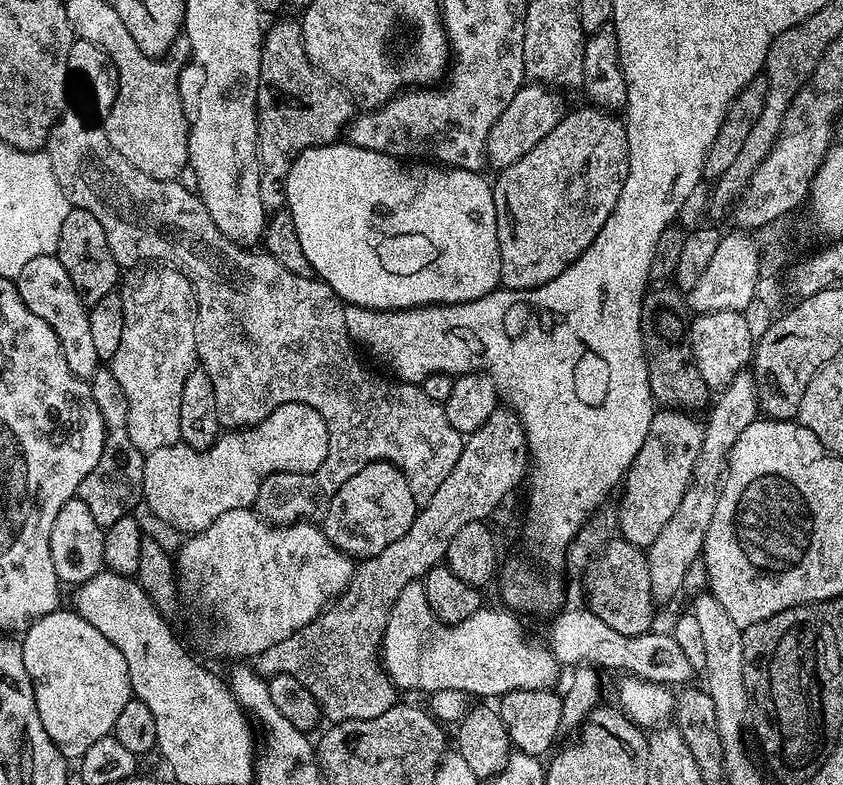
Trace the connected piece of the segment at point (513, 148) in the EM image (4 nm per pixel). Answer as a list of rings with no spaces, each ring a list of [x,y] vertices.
[[[535,82],[525,83],[518,94],[514,94],[510,106],[502,110],[502,118],[498,118],[490,130],[484,147],[487,163],[493,164],[496,170],[503,170],[518,162],[522,154],[530,154],[530,150],[534,150],[534,146],[538,146],[538,142],[542,142],[542,138],[546,138],[546,134],[550,134],[550,130],[554,130],[554,126],[564,119],[566,107],[560,96],[563,95],[557,89]]]

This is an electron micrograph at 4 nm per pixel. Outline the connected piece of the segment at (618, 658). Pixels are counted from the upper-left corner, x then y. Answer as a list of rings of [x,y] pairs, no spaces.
[[[586,606],[566,608],[555,617],[557,620],[548,628],[546,644],[556,657],[557,664],[584,666],[590,663],[601,669],[625,668],[625,673],[635,674],[642,680],[669,686],[687,685],[691,681],[688,679],[694,676],[694,670],[687,661],[686,654],[679,649],[678,642],[667,631],[652,630],[640,636],[623,636],[618,634],[618,630],[610,630],[610,626],[606,626],[606,622],[602,622],[598,614],[594,614]]]

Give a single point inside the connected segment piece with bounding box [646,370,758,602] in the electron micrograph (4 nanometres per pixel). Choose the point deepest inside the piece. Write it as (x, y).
(682, 540)

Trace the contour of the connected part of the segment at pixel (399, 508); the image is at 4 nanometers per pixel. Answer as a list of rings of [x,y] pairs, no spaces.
[[[375,460],[342,482],[323,514],[322,527],[326,538],[330,538],[338,550],[353,558],[367,558],[382,554],[390,542],[398,542],[398,538],[410,530],[417,511],[418,505],[410,490],[410,482],[402,470],[385,460]]]

